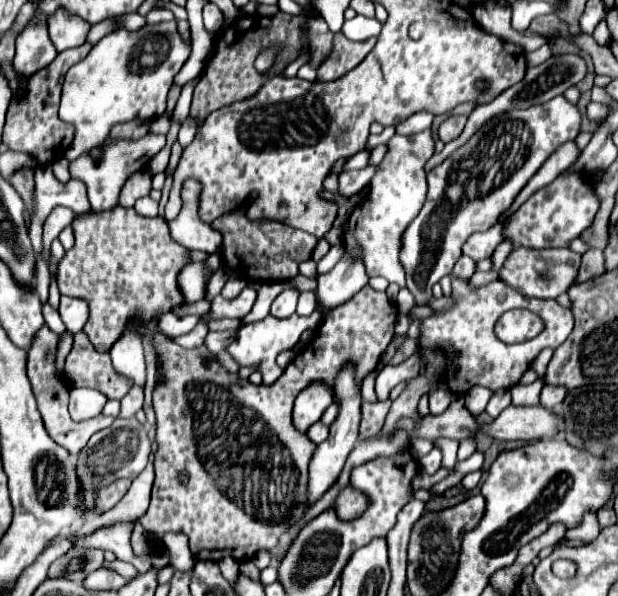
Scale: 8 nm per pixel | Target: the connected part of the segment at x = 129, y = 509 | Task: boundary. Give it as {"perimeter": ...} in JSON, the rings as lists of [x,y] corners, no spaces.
{"perimeter":[[[149,461],[149,465],[133,481],[131,489],[127,491],[127,497],[121,499],[121,503],[115,509],[109,509],[105,515],[91,517],[89,527],[83,527],[81,531],[91,533],[99,525],[109,525],[109,523],[115,523],[115,521],[129,521],[129,519],[137,521],[137,517],[141,517],[143,511],[147,511],[147,507],[149,507],[153,477],[155,477],[155,469],[153,469],[153,461]]]}

